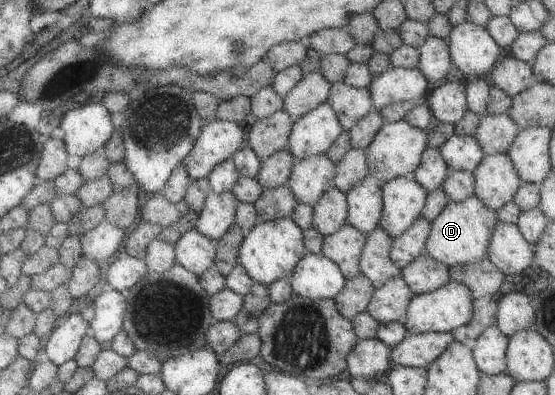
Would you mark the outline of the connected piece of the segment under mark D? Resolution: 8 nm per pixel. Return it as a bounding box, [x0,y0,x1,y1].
[424,195,496,268]

